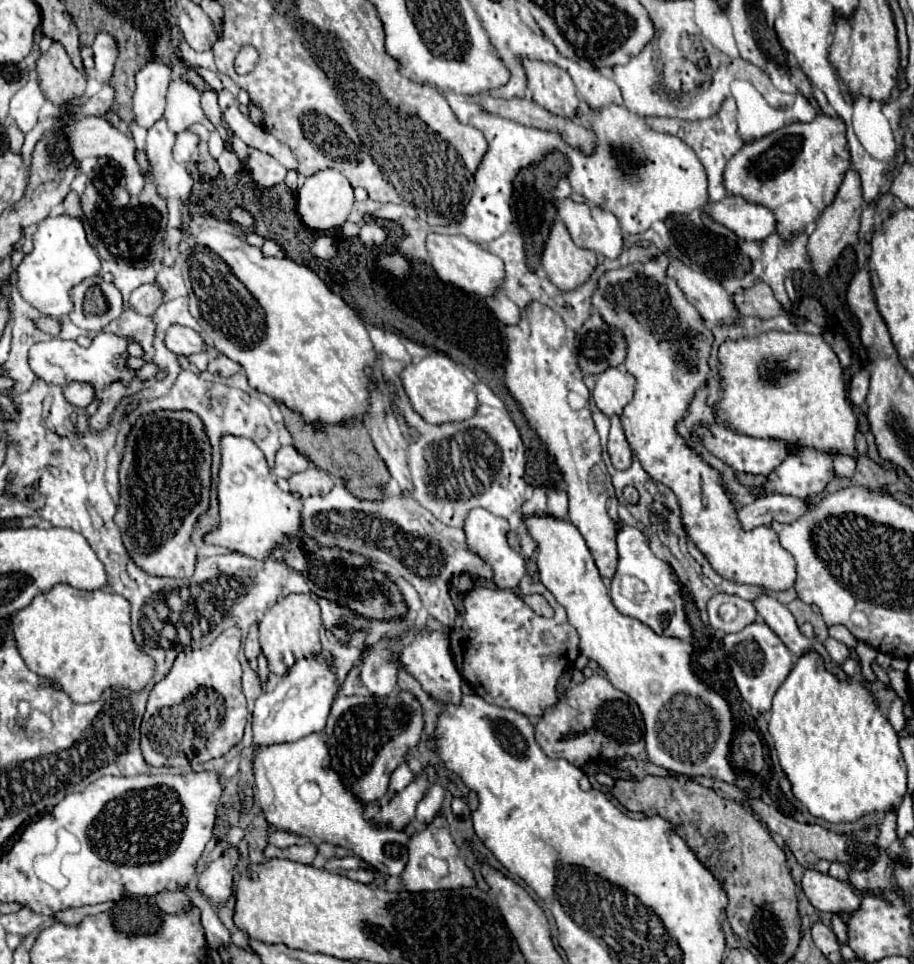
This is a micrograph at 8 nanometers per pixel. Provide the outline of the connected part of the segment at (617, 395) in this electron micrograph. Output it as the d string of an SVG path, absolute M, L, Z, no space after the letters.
M611 367L597 377L593 399L605 415L621 416L634 395L635 379L623 367Z

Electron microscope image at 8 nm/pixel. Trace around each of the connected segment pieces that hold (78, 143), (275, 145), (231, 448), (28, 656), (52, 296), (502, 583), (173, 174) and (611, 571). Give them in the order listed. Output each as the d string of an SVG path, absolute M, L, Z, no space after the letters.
M83 117L83 119L75 119L69 125L65 125L63 129L55 131L55 137L65 135L69 141L69 149L73 153L73 157L80 163L80 173L77 179L84 179L88 176L87 172L92 171L95 167L98 158L111 157L115 159L121 167L123 167L124 175L126 176L126 188L132 198L137 197L142 191L145 183L144 175L139 164L135 159L135 141L129 139L125 133L121 133L117 127L113 127L111 123L107 123L103 117Z
M231 105L225 111L225 121L229 123L229 127L233 129L233 133L243 139L249 147L255 147L263 153L269 153L271 157L275 157L283 167L297 171L297 161L295 155L291 153L291 149L287 149L287 145L283 145L281 141L277 141L271 133L265 133L263 127L257 127L251 119L247 119L241 111L239 105Z
M227 435L221 439L221 447L223 447L223 461L219 473L221 525L217 531L205 537L207 543L239 551L255 559L267 559L273 549L283 547L287 567L295 569L303 577L309 577L311 595L325 597L329 601L339 601L355 615L371 621L373 619L397 621L407 615L407 605L397 585L383 571L371 567L367 557L359 557L357 553L343 553L343 549L327 549L319 545L313 537L307 537L303 533L301 499L277 487L261 449L251 439Z
M55 585L49 593L37 595L13 617L13 633L25 665L39 677L49 679L55 689L67 693L75 703L99 701L101 693L107 689L129 689L131 693L139 693L155 675L153 657L147 655L133 639L131 605L117 593L81 591L69 585Z
M69 215L47 217L37 223L37 231L33 235L33 251L25 255L19 265L17 287L23 299L37 307L41 313L49 317L63 317L73 309L69 291L79 285L79 281L99 275L99 271L101 261L97 257L97 251L87 243L81 221Z
M473 509L467 515L465 521L465 539L467 539L467 547L479 555L483 561L487 561L494 570L493 581L497 587L517 587L521 577L525 575L525 562L515 553L509 545L507 545L507 533L509 533L509 523L507 519L495 517L485 509Z
M165 119L157 121L147 133L145 153L149 157L149 175L161 197L179 201L181 205L191 203L193 177L183 165L179 165L171 149L175 145L175 135L167 129Z
M531 303L521 313L521 321L515 327L505 327L507 333L507 357L505 383L511 395L521 405L529 425L537 431L541 441L547 445L551 457L555 457L557 467L563 473L569 495L569 519L583 535L599 575L603 579L615 577L617 565L617 545L615 533L619 529L617 517L617 497L611 485L609 471L601 459L599 435L595 431L591 409L573 409L569 405L569 395L575 393L589 399L589 391L583 383L583 375L577 361L567 347L565 333L567 327L559 313L541 303Z

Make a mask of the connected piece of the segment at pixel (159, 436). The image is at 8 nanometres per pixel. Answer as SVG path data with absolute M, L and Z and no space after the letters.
M155 411L149 415L137 417L137 421L131 425L131 431L125 439L125 451L123 459L119 465L119 505L115 513L115 523L123 533L123 543L131 555L131 559L149 575L159 575L159 577L191 577L195 571L195 559L197 559L197 547L191 543L191 533L197 523L197 519L209 509L209 489L211 489L211 443L205 433L203 421L191 413L191 411Z

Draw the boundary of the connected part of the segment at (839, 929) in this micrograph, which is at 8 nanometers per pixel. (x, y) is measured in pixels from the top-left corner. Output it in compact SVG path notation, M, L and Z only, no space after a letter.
M833 915L831 927L833 927L833 933L837 935L839 943L841 943L841 945L845 945L845 943L847 943L847 927L845 927L845 923L839 919L839 915Z

